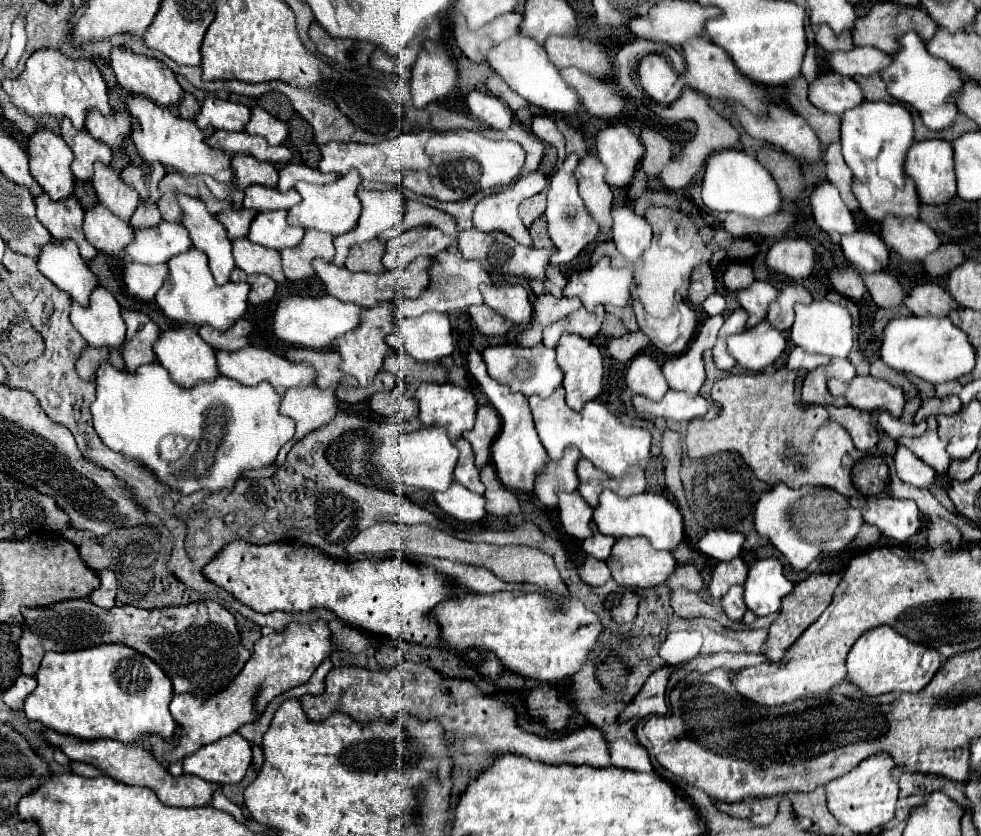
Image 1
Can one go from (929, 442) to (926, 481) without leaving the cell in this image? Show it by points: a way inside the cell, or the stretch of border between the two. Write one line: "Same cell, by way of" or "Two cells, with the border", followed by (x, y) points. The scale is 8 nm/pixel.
Two cells, with the border (898, 445), (905, 445), (911, 452), (915, 453), (915, 456), (930, 464), (937, 474)

